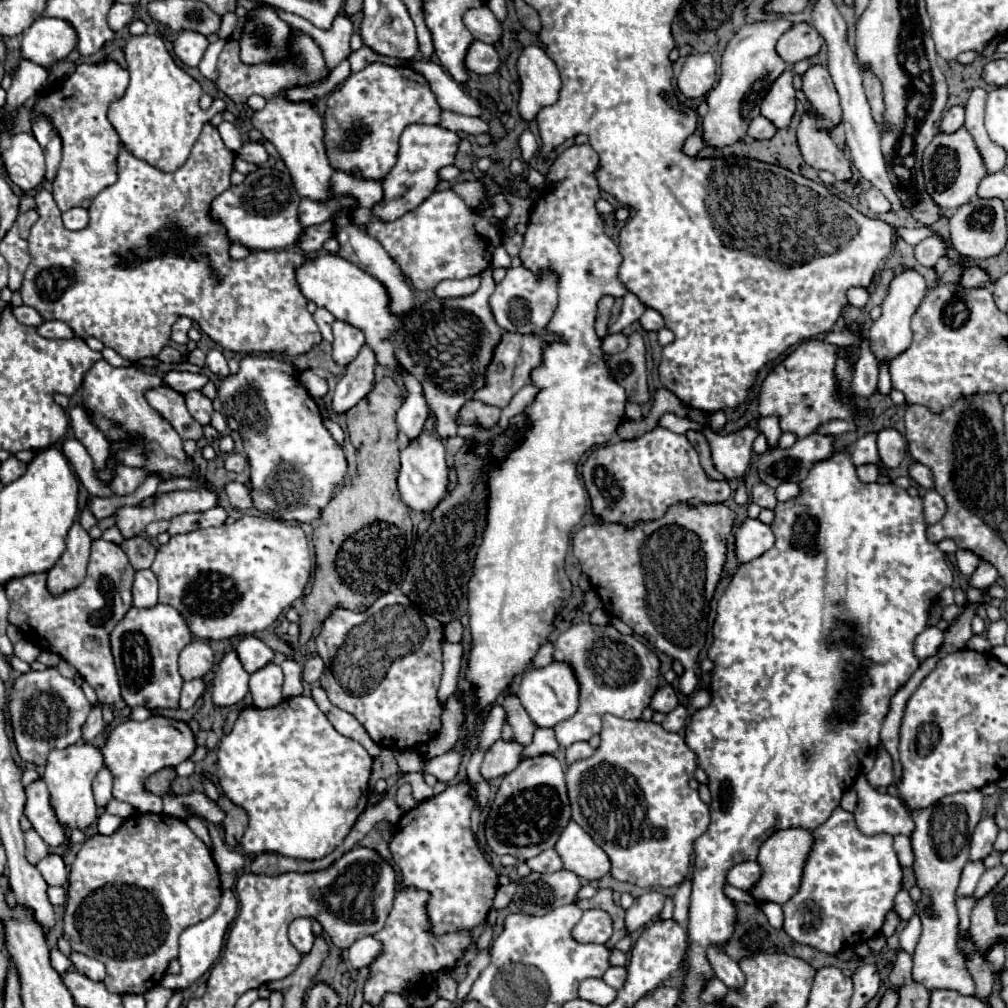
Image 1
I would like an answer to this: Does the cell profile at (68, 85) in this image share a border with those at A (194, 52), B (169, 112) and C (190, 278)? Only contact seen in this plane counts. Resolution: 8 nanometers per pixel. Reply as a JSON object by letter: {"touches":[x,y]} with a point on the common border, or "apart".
{"A":"apart","B":{"touches":[114,102]},"C":{"touches":[109,185]}}

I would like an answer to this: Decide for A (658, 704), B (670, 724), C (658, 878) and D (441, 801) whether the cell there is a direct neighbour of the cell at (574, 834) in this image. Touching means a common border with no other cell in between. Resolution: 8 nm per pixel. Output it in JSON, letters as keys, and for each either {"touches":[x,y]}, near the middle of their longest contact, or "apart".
{"A":"apart","B":"apart","C":{"touches":[595,842]},"D":"apart"}

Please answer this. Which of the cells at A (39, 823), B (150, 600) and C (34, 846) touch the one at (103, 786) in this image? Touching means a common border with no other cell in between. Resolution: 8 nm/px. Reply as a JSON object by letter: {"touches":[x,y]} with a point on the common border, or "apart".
{"A":"apart","B":"apart","C":"apart"}

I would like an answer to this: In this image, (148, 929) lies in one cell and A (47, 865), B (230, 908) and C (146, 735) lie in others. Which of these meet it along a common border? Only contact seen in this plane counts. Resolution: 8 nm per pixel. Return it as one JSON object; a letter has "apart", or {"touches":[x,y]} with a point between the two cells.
{"A":{"touches":[67,878]},"B":{"touches":[198,922]},"C":{"touches":[149,812]}}

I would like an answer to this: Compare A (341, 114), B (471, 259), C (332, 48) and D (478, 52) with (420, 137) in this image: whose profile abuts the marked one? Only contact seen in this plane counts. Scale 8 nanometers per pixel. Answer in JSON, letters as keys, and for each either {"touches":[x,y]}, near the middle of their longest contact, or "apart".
{"A":{"touches":[398,143]},"B":{"touches":[405,212]},"C":"apart","D":"apart"}

